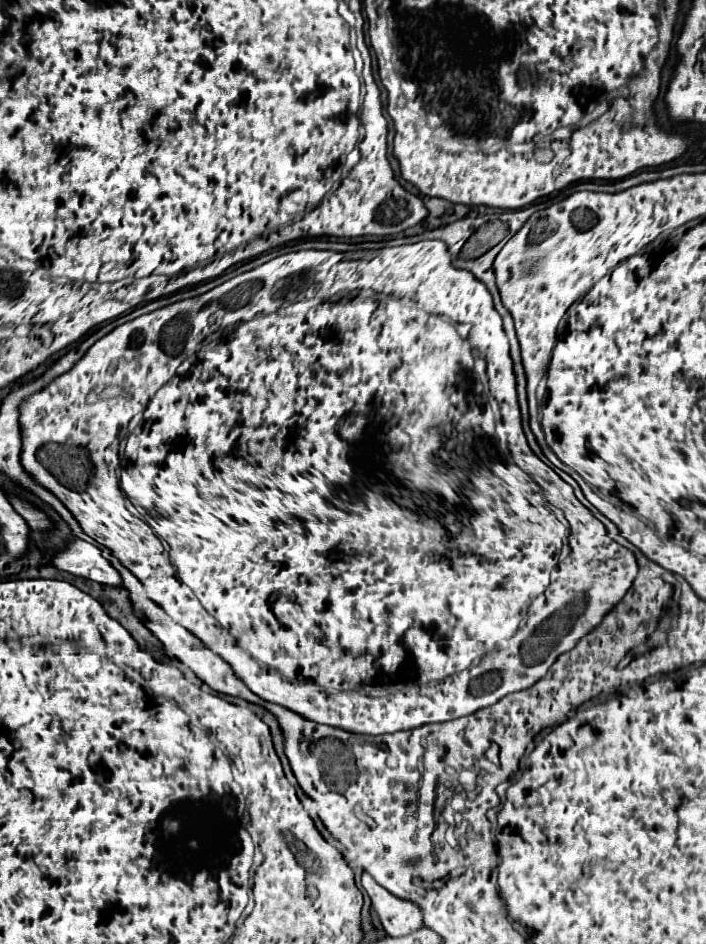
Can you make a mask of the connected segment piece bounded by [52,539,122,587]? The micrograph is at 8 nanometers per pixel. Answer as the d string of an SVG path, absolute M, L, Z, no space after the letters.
M82 539L68 543L68 547L62 553L58 553L52 559L52 563L54 567L68 571L72 575L110 587L122 587L120 573L110 565L110 561L106 561L100 555L100 549L96 545L90 545Z

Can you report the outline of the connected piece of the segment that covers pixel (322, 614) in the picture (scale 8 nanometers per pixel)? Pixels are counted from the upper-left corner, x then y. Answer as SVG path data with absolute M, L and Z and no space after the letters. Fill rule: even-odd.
M422 240L422 241L418 241L418 243L414 243L414 245L400 245L400 247L399 247L399 246L392 246L392 247L386 247L386 249L376 249L376 250L377 250L377 251L375 251L375 250L371 250L371 251L346 251L346 253L336 253L336 251L296 251L296 253L286 253L286 255L280 255L280 257L276 257L276 259L272 259L272 261L268 261L268 263L264 263L264 265L260 265L260 267L256 267L256 269L252 269L252 271L248 271L248 273L242 273L242 275L238 275L238 277L234 277L234 279L230 279L230 281L226 281L226 283L222 283L222 285L218 285L218 287L214 287L214 289L212 289L212 291L208 291L208 293L204 293L204 295L198 295L198 297L192 297L192 299L184 299L184 301L178 301L178 303L172 303L172 305L166 305L166 307L162 307L162 309L158 309L158 311L152 311L152 313L148 313L148 315L142 315L142 317L136 317L136 319L132 319L132 321L128 321L128 323L124 323L124 325L118 325L118 327L116 327L116 329L112 329L112 331L110 331L110 333L108 333L108 335L104 335L104 337L102 337L102 339L100 339L100 341L96 341L96 343L94 343L94 345L92 345L92 347L90 347L90 349L88 349L88 353L86 353L86 355L84 355L84 357L82 357L82 359L80 359L80 361L78 361L78 363L76 363L76 365L74 365L74 367L72 367L72 369L70 369L70 371L68 371L68 373L64 373L64 375L60 375L60 377L56 377L56 379L54 379L54 381L52 381L52 383L50 383L50 385L48 385L48 387L46 387L46 389L42 389L42 391L38 391L38 393L34 393L34 395L32 395L32 397L28 397L28 401L24 401L24 403L22 403L22 407L20 407L20 425L22 425L22 443L24 443L24 445L22 445L22 465L26 465L26 467L24 467L24 469L26 469L26 471L28 471L28 473L32 473L32 477L34 477L34 479L36 479L36 481L38 481L38 483L40 483L40 481L42 481L42 483L40 483L40 485L44 485L44 487L46 487L46 489L48 489L48 491L52 491L52 493L54 493L54 495L56 495L56 497L58 497L58 499L60 499L60 501L62 501L62 503L64 503L64 505L66 505L66 507L68 507L68 509L70 509L70 511L72 511L72 515L74 515L74 517L76 517L76 521L78 521L78 523L80 523L80 525L82 525L82 529L84 529L84 531L86 531L86 533L88 533L88 535L90 535L90 537L92 537L92 539L96 539L96 541L98 541L98 543L102 543L102 545L104 545L104 547L108 547L108 549L110 549L110 551L112 551L112 555L116 555L116 559L120 559L120 563L122 563L122 565L124 565L124 567L128 567L128 569L130 569L130 571L132 571L132 573L134 573L134 575L136 575L136 577L138 577L138 579L140 579L140 583L142 583L142 585L144 585L144 587L146 587L146 591L148 591L148 597L150 597L150 599L152 599L152 601L156 601L156 603L158 603L158 605L160 605L160 607L162 607L162 609L164 609L164 611L166 611L166 613L170 613L170 617L172 617L172 619L173 619L173 620L174 620L174 621L176 621L176 622L177 622L177 623L179 623L179 624L180 624L180 625L182 625L182 627L186 627L186 629L188 629L188 631L190 631L190 633L194 633L194 635L196 635L196 637L198 637L198 639L200 639L200 641L202 641L202 643L204 643L204 645L206 645L206 647L208 647L208 649L212 649L212 651L216 651L216 653L218 653L218 655L220 655L220 657L224 657L224 659L226 659L226 661L228 661L228 663L230 663L230 665L232 665L232 669L234 669L234 671L236 671L236 675L238 675L238 677L240 677L240 679L242 679L242 681L244 681L244 683L246 683L246 685L248 685L248 689L250 689L250 691L252 691L252 693L256 693L256 695L258 695L258 697L262 697L262 699L266 699L266 701L272 701L272 703L278 703L278 705L282 705L282 707L288 707L288 709L292 709L292 711L294 711L294 713L298 713L298 715L302 715L302 717L306 717L306 719L310 719L310 721L314 721L314 723L324 723L324 725L332 725L332 727L338 727L338 729L344 729L344 731L350 731L350 733L366 733L366 735L382 735L382 733L394 733L394 731L404 731L404 729L416 729L416 727L420 727L420 725L426 725L426 723L442 723L442 721L450 721L450 719L458 719L458 717L464 717L464 715L472 715L472 713L476 713L476 711L478 711L478 709L484 709L484 707L490 707L490 705L494 705L494 703L498 703L498 701L500 701L500 699L502 699L502 697L506 697L506 695L508 695L508 693L516 693L516 691L524 691L524 689L528 689L528 687L530 687L530 685L534 685L534 683L536 683L536 681L538 681L538 679L540 679L540 677L544 677L544 675L546 675L546 671L548 671L548 669L550 669L550 665L552 665L552 663L554 663L554 661L556 661L556 659L558 659L558 657L560 657L560 655L562 655L562 653L566 653L566 651L568 651L568 649L572 649L572 647L574 647L574 645L576 645L576 641L578 641L578 639L580 639L580 637L582 637L582 635L586 635L586 633L588 633L588 631L592 631L592 629L594 629L594 627L596 627L596 625L598 625L598 623L600 623L600 621L602 621L602 617L604 617L604 615L606 615L606 613L608 613L608 611L610 611L610 609L612 609L612 607L614 607L614 605L616 605L616 603L618 603L618 601L620 601L620 599L622 599L622 597L624 597L624 593L626 593L626 591L628 591L628 589L630 589L630 585L632 585L632 581L634 581L634 577L636 577L636 573L638 573L638 563L636 563L636 557L634 557L634 553L632 553L632 551L630 551L630 549L626 549L626 547L622 547L622 545L618 545L618 543L616 543L616 541L614 541L614 539L610 539L610 537L606 537L606 535L608 535L608 531L606 531L606 527L604 527L604 525L602 525L602 523L600 523L600 521L598 521L598 519L596 519L596 517L594 517L594 515L592 515L592 513L590 513L590 509L588 509L588 507L584 507L584 505L582 505L582 503L580 503L580 501L578 501L578 499L576 499L576 495L574 495L574 491L572 491L572 487L570 487L570 485L568 485L568 483L566 483L566 481L564 481L564 479L560 479L560 475L558 475L558 473L556 473L556 471L554 471L554 469L552 469L552 467L548 467L548 465L546 465L546 463L544 463L544 461L540 461L540 459L538 459L538 457L536 457L536 455L534 455L534 451L532 451L532 449L530 449L530 445L528 445L528 441L526 441L526 437L524 437L524 431L522 431L522 423L520 423L520 409L518 409L518 397L516 397L516 377L514 377L514 369L512 369L512 359L510 359L510 345L508 345L508 339L506 339L506 333L504 333L504 329L502 329L502 319L500 319L500 315L498 315L498 313L496 313L496 309L494 309L494 305L493 305L493 299L492 299L492 295L490 295L490 293L488 293L488 289L486 289L486 285L482 285L482 283L480 283L480 281L478 281L478 279L476 279L476 277L472 277L472 273L468 273L468 271L466 271L466 269L456 269L456 267L454 267L454 265L452 265L452 263L450 263L450 253L448 253L448 249L446 249L446 245L444 245L444 243L442 243L442 241L441 241L441 240L439 240L439 241L423 241L423 240ZM172 321L180 321L180 329L164 329L164 325L172 325ZM220 329L237 329L237 331L240 331L240 333L238 333L238 337L237 337L237 336L236 336L236 333L232 333L232 337L234 337L234 338L233 338L233 341L230 341L230 340L229 340L229 339L228 339L228 337L224 337L224 339L223 339L223 340L220 340L220 339L221 339L221 338L222 338L222 337L223 337L223 335L224 335L224 330L220 330ZM172 353L180 353L180 369L174 369L174 371L172 371L172 359L174 359L174 355L172 355ZM200 359L204 359L204 361L206 361L206 363L204 363L204 365L212 365L212 367L214 367L214 369L218 369L218 373L216 373L216 375L218 375L218 377L212 377L212 379L210 379L210 371L206 371L206 369L208 369L208 367L204 367L204 369L202 369L202 367L200 367L200 363L198 363L198 361L200 361ZM476 359L478 359L478 361L480 361L480 360L479 360L479 359L486 359L486 373L488 373L488 379L490 379L490 391L492 391L492 395L494 395L494 397L496 397L496 401L500 401L500 413L502 413L502 421L504 421L504 427L506 427L506 433L508 433L508 445L510 445L510 451L512 451L512 459L514 459L514 463L516 463L516 465L518 465L518 467L516 467L516 465L514 465L514 463L512 463L512 461L508 461L508 457L502 457L502 453L500 453L500 449L498 449L498 445L496 445L496 431L494 431L494 427L496 427L496 423L494 423L494 413L492 413L492 407L490 407L490 405L488 405L488 403L482 403L482 401L480 401L480 397L478 397L478 393L474 393L474 381L472 381L472 371L474 371L474 364L475 364L475 361L477 361L477 360L476 360ZM139 412L144 412L144 425L142 425L142 427L140 427L140 429L138 429L138 431L134 431L134 435L130 435L130 437L128 437L128 443L126 443L126 449L124 449L124 459L122 459L122 461L120 461L120 477L119 477L119 478L118 478L118 477L116 477L116 467L118 467L118 443L120 443L120 437L124 437L124 436L125 436L125 435L126 435L126 434L127 434L127 428L128 428L128 425L129 425L129 421L130 421L130 420L131 420L131 418L132 418L132 417L134 417L134 416L135 416L135 415L136 415L136 414L137 414L137 413L139 413ZM124 493L126 493L126 497L128 497L128 499L130 499L130 501L132 501L132 505L134 505L134 507L136 507L136 509L138 509L138 513L140 513L140 517L142 517L142 519L144 519L144 521L142 521L142 519L138 519L138 517L136 517L136 515L132 515L132 513L130 513L130 511L128 511L128 507L126 507L126 497L124 497ZM546 501L548 501L548 503L550 503L550 505L552 505L552 507L558 507L558 509L562 509L562 511L564 511L564 515L566 515L566 519L568 519L568 523L570 523L570 531L572 531L572 533L570 533L570 537L568 537L568 547L570 547L570 555L568 555L568 557L566 557L566 559L564 559L564 561L562 561L562 563L560 563L560 567L558 567L558 573L556 573L556 575L554 575L554 579L552 579L552 581L550 581L550 577L552 577L552 569L554 569L554 567L556 567L556 565L558 565L558 557L560 557L560 551L562 551L562 545L564 545L564 543L562 543L562 539L564 539L564 525L562 525L562 523L560 523L560 521L558 521L558 519L556 519L556 517L554 517L554 513L552 513L552 511L550 511L550 505L548 505L548 503L546 503ZM156 535L158 535L158 537L160 537L160 539L162 539L162 541L166 541L166 543L168 543L168 545L170 545L170 561L172 561L172 563L170 563L170 561L168 561L168 558L169 558L169 555L168 555L168 549L166 549L166 548L165 548L165 547L164 547L164 545L163 545L163 543L162 543L162 541L161 541L161 540L160 540L160 539L158 539L158 537L156 537ZM584 589L594 589L594 597L592 597L592 593L588 593L588 597L580 597L580 593L584 593ZM540 593L544 593L544 595L546 595L546 603L544 603L544 607L542 607L542 611L540 611L540 613L532 613L532 615L528 615L528 617L526 617L526 613L528 613L528 607L530 607L530 603L532 603L532 601L534 601L534 597L538 597L538 595L540 595ZM476 595L484 595L484 597L482 597L482 599L484 599L484 601L486 601L486 605L480 605L480 597L476 597ZM526 641L528 641L528 655L526 655L526 653L524 653L524 651L522 651L522 645L524 645L524 643L526 643ZM374 687L376 687L376 693L378 693L378 697L374 697L374 695L372 695L372 693L374 693Z

